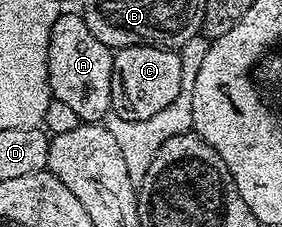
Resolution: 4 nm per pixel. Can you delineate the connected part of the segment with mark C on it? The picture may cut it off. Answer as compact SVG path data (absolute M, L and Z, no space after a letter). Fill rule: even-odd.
M135 44L117 50L112 56L111 110L126 121L146 121L154 113L162 113L166 105L178 97L182 85L180 52L159 46ZM124 103L128 107L124 107Z

